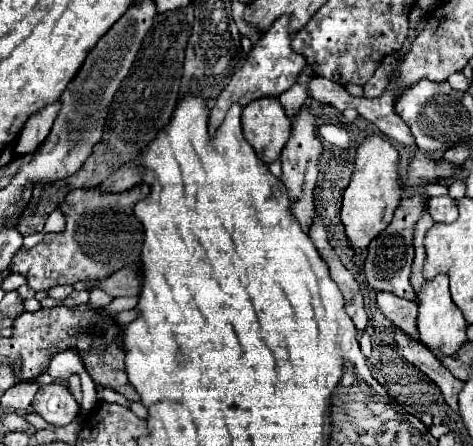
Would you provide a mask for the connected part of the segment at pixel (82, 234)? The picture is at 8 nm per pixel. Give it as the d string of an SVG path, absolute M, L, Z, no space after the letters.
M137 185L125 193L101 195L93 189L73 189L67 193L65 201L59 203L59 211L65 215L65 229L61 233L45 233L43 241L31 249L19 249L11 259L11 271L27 279L27 285L33 291L45 291L55 285L73 285L87 279L103 279L127 265L133 265L139 259L143 243L143 227L133 215L133 205L147 195L147 185Z

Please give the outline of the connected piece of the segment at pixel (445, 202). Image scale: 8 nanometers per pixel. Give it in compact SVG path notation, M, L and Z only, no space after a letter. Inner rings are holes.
M449 195L431 197L427 211L431 213L433 221L437 221L437 223L451 223L457 219L457 205L451 201Z

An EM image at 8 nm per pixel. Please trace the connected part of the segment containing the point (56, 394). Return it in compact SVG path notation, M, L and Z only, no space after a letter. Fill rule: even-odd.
M65 383L41 385L31 407L51 425L67 425L79 413L79 403Z

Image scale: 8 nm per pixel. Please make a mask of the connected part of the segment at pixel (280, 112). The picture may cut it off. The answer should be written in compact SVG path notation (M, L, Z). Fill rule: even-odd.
M261 97L245 105L241 123L245 139L263 163L279 159L291 133L291 119L277 97Z

